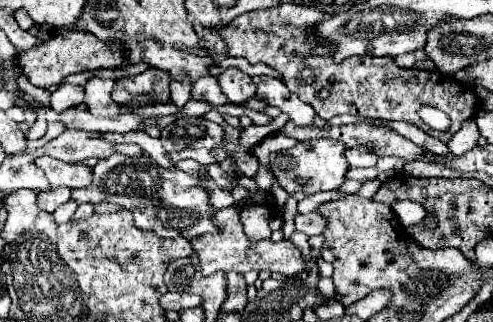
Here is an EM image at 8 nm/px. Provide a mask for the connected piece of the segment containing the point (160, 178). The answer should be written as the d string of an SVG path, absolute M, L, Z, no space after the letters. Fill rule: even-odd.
M112 153L108 159L102 159L94 167L94 183L88 189L74 189L72 199L78 203L100 203L112 201L120 207L132 211L136 227L150 229L160 237L186 237L194 239L198 235L220 231L214 221L216 209L210 203L210 193L200 187L198 173L184 173L180 169L164 169L152 157L126 157L120 153ZM186 209L186 211L180 211Z

